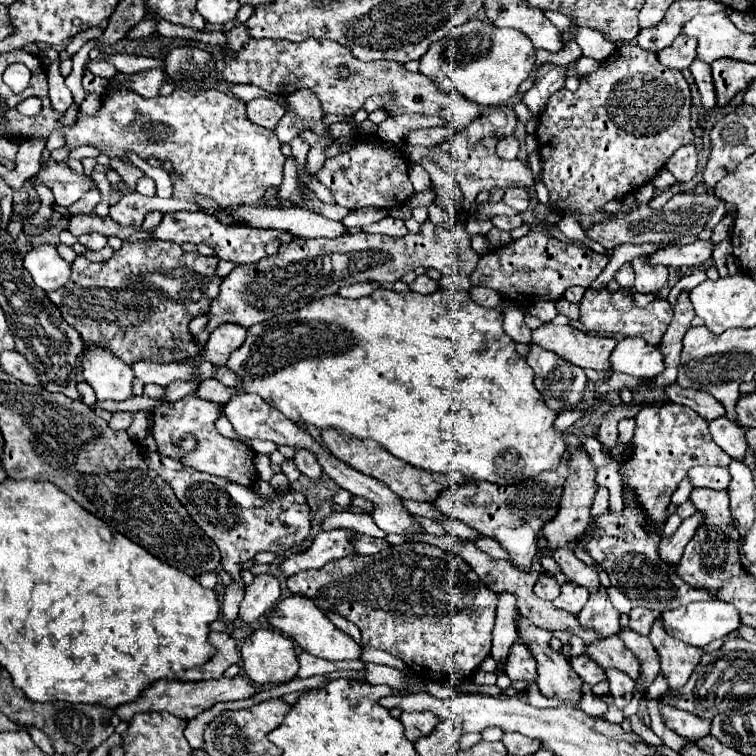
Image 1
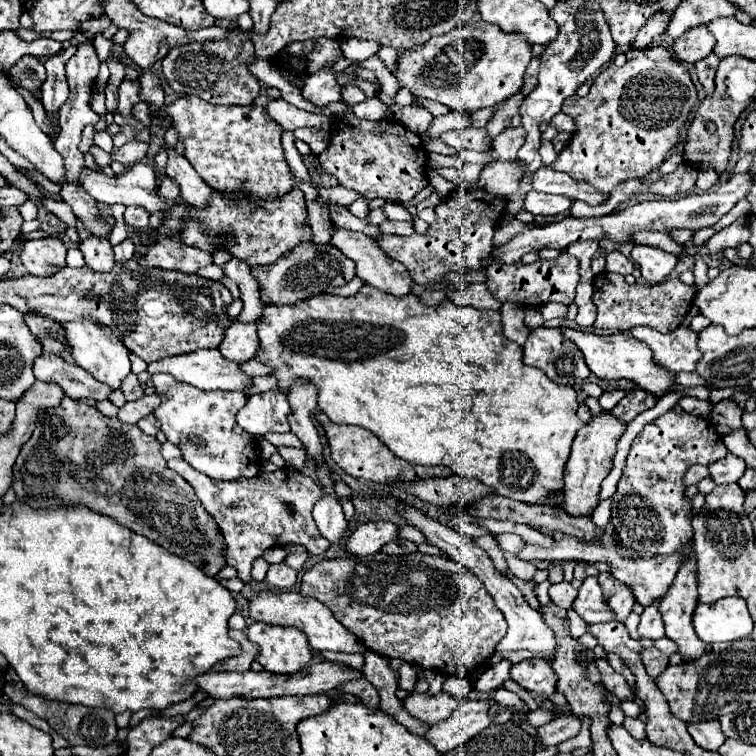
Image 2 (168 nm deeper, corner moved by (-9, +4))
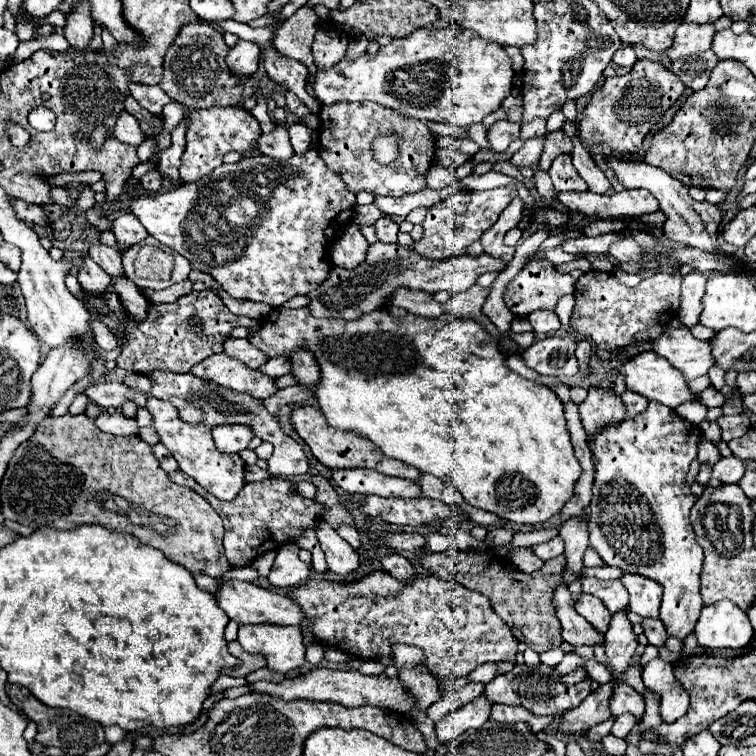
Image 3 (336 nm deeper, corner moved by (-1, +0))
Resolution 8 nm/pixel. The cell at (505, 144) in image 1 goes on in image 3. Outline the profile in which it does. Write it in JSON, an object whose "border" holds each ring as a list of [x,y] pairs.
{"border":[[[498,120],[488,128],[488,140],[492,150],[496,152],[504,152],[512,140],[518,138],[520,132],[520,124],[514,124],[510,120]]]}

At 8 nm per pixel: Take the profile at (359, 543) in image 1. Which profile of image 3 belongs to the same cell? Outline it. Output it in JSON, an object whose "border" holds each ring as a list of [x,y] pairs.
{"border":[[[386,554],[386,556],[382,556],[380,562],[388,574],[396,576],[396,580],[410,580],[414,576],[412,564],[400,554]]]}

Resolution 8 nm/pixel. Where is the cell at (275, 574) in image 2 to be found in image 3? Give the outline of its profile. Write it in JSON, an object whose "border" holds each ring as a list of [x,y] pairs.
{"border":[[[286,544],[284,548],[278,550],[278,556],[268,580],[276,588],[296,588],[298,584],[308,580],[310,570],[312,566],[298,558],[298,546]]]}

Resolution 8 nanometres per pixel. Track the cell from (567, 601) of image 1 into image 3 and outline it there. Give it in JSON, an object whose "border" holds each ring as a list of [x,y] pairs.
{"border":[[[582,594],[580,602],[576,604],[576,612],[580,616],[584,616],[600,634],[604,634],[608,630],[612,614],[604,608],[604,604],[600,604],[600,600],[596,600],[596,596]]]}

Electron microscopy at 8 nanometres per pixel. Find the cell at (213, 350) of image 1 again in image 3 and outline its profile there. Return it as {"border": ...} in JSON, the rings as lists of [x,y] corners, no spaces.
{"border":[[[228,338],[224,342],[224,352],[240,362],[244,362],[248,368],[260,368],[268,358],[260,348],[256,348],[250,340],[238,340],[238,338]]]}

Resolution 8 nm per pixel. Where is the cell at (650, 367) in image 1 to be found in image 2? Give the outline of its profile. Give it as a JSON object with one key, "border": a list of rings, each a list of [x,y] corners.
{"border":[[[636,326],[630,330],[630,334],[648,344],[656,364],[660,364],[660,368],[668,368],[668,372],[672,374],[678,374],[682,370],[694,372],[696,362],[702,354],[696,346],[698,334],[686,326],[680,326],[676,332],[670,334],[662,334],[646,326]]]}

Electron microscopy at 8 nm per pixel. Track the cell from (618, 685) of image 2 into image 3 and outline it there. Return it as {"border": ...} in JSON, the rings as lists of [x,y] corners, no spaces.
{"border":[[[618,684],[612,698],[610,698],[610,710],[614,716],[620,716],[620,714],[632,714],[638,722],[642,720],[644,716],[644,710],[646,710],[646,704],[644,704],[644,696],[638,694],[632,686],[628,684]]]}

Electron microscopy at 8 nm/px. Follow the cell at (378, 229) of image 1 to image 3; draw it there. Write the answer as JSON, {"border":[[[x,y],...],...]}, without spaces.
{"border":[[[382,218],[374,224],[376,228],[376,234],[378,234],[378,240],[380,242],[396,242],[396,236],[398,236],[398,224],[392,222],[390,218]]]}

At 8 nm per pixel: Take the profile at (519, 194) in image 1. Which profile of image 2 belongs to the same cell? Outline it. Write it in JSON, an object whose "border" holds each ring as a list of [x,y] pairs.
{"border":[[[530,190],[524,196],[524,210],[532,214],[564,214],[572,206],[572,200],[564,196],[552,196],[552,194],[542,194],[536,190]]]}

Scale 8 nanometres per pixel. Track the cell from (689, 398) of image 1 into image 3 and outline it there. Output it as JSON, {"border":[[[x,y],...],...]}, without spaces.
{"border":[[[742,412],[738,416],[720,416],[716,420],[722,428],[722,440],[728,442],[732,438],[740,438],[746,434],[746,430],[750,428],[750,416],[748,412]]]}

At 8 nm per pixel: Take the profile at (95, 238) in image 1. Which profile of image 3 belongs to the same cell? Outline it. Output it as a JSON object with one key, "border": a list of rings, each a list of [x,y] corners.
{"border":[[[84,258],[84,266],[78,272],[78,282],[90,296],[104,296],[112,278],[108,278],[108,274],[92,258]]]}

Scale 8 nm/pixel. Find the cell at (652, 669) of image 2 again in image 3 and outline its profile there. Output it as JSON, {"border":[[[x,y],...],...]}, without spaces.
{"border":[[[662,658],[648,662],[642,670],[642,680],[646,688],[660,696],[660,713],[666,722],[672,723],[687,712],[690,697],[676,682],[672,664]]]}

